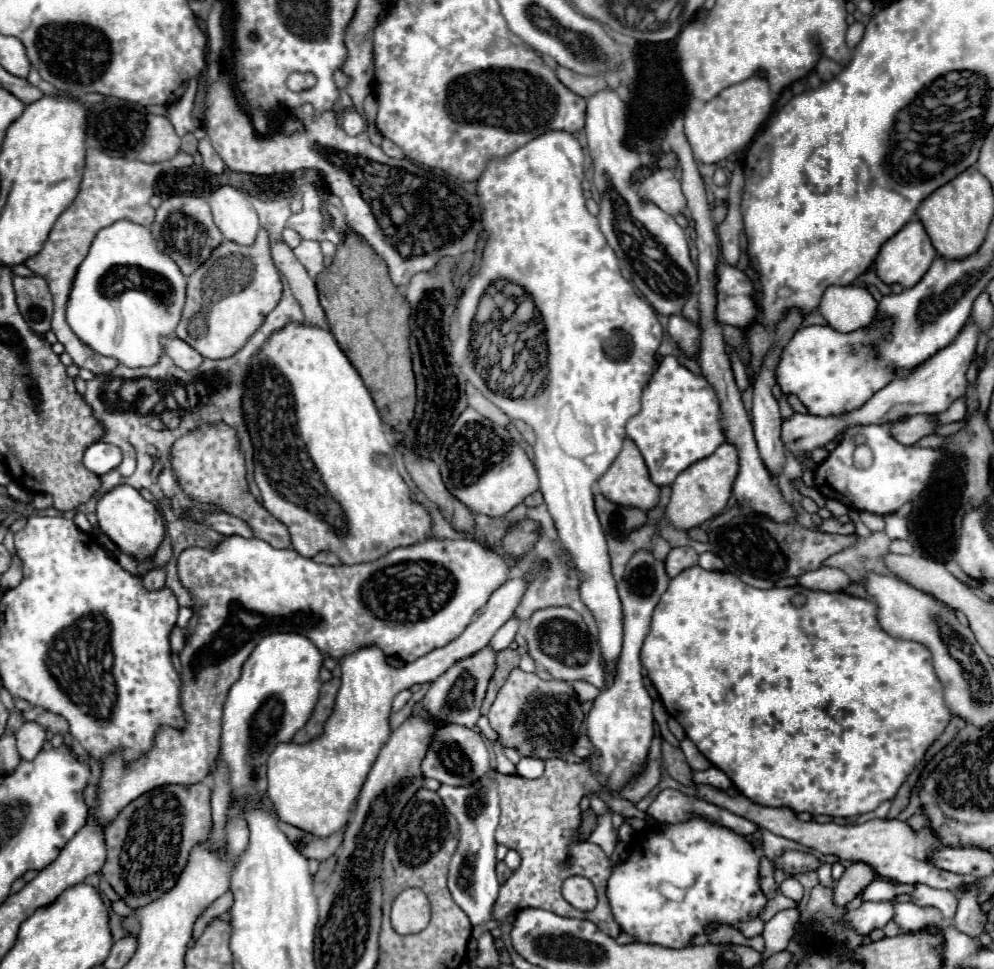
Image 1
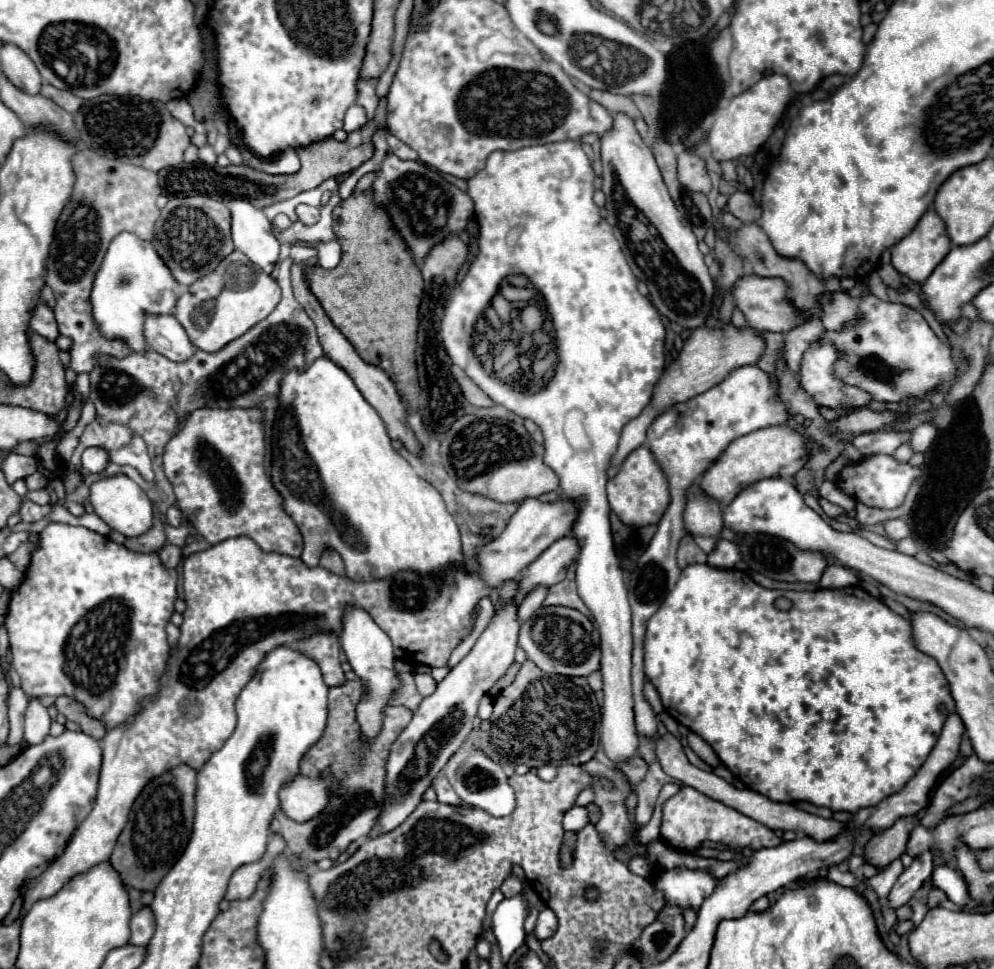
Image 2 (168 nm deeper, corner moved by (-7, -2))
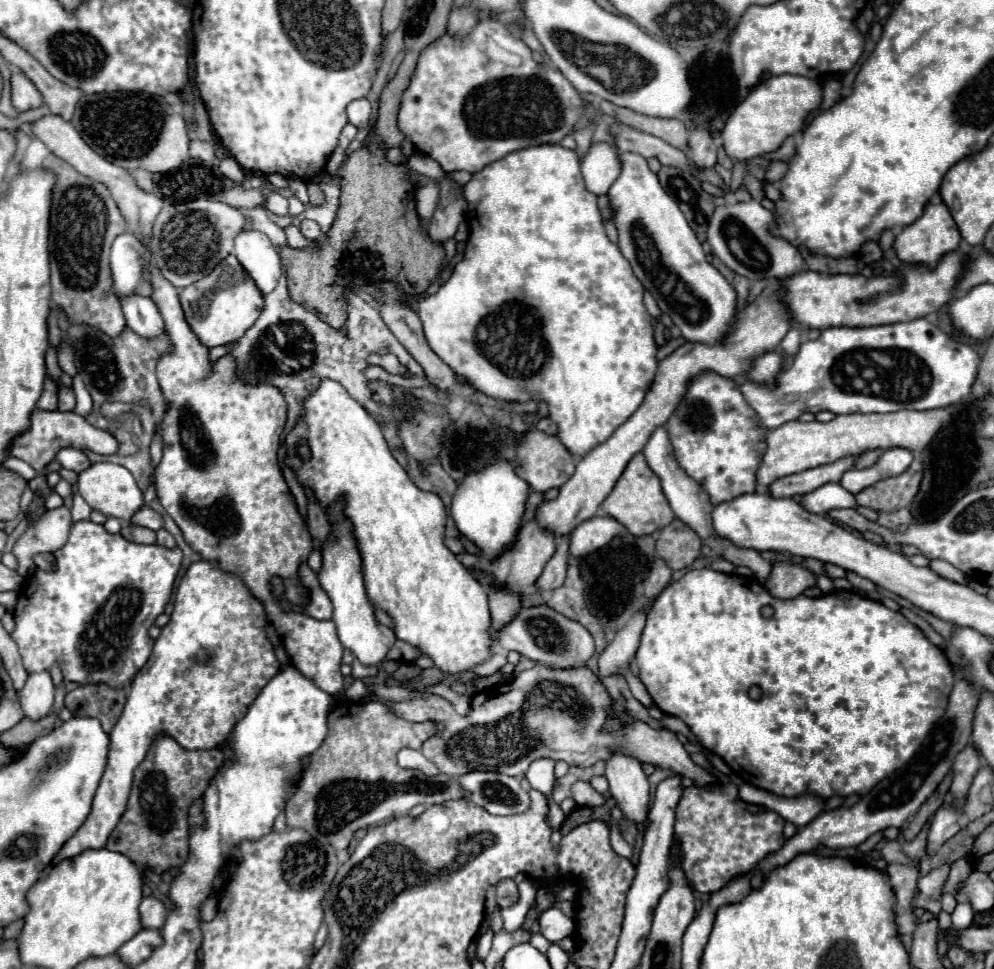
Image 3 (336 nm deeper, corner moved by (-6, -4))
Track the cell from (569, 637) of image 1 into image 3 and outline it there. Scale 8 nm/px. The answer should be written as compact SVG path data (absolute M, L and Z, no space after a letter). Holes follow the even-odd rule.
M548 606L522 608L504 628L496 632L496 640L504 650L516 650L530 660L536 660L550 668L582 666L594 654L594 640L590 632L578 622L564 618Z

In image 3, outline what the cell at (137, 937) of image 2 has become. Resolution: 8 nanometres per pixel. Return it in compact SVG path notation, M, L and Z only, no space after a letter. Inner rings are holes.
M146 896L140 904L140 916L142 916L142 928L162 928L168 916L168 910L162 900L154 896Z

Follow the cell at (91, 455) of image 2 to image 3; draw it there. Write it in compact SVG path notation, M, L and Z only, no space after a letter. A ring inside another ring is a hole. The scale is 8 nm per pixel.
M60 448L56 454L56 460L62 464L62 468L74 470L74 472L82 472L90 466L90 460L86 458L86 454L76 448Z

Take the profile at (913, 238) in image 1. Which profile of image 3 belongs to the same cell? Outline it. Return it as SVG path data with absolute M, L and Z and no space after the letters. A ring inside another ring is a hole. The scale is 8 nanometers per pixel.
M940 202L940 204L926 204L922 216L918 220L914 220L912 224L904 226L904 230L894 240L894 250L902 262L908 262L908 264L922 262L926 266L934 266L944 254L948 254L950 250L956 250L960 246L960 242L962 242L962 236L958 232L958 226L952 218L948 206L944 202Z

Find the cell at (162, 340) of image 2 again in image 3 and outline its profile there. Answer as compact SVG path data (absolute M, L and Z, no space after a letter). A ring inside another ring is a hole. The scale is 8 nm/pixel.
M126 296L120 298L122 312L126 318L126 326L132 328L136 334L144 338L156 338L164 334L164 322L160 318L160 312L156 310L156 304L146 296Z

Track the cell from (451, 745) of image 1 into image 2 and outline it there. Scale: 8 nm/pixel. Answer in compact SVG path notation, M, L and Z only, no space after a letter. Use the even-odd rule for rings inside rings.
M463 744L445 764L441 774L449 780L453 790L471 806L489 812L491 816L507 816L515 808L515 794L507 784L507 774L503 772L501 764L493 762L479 746Z

